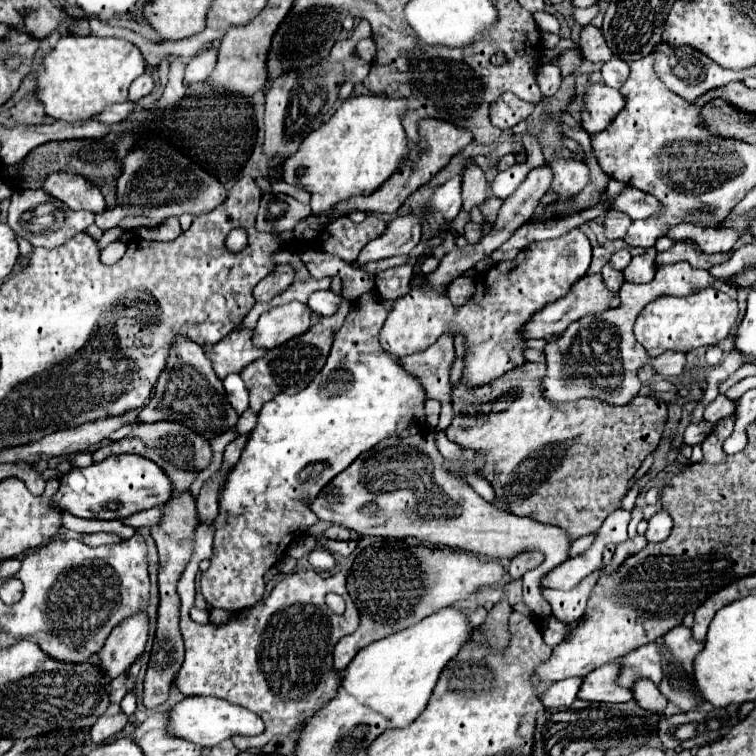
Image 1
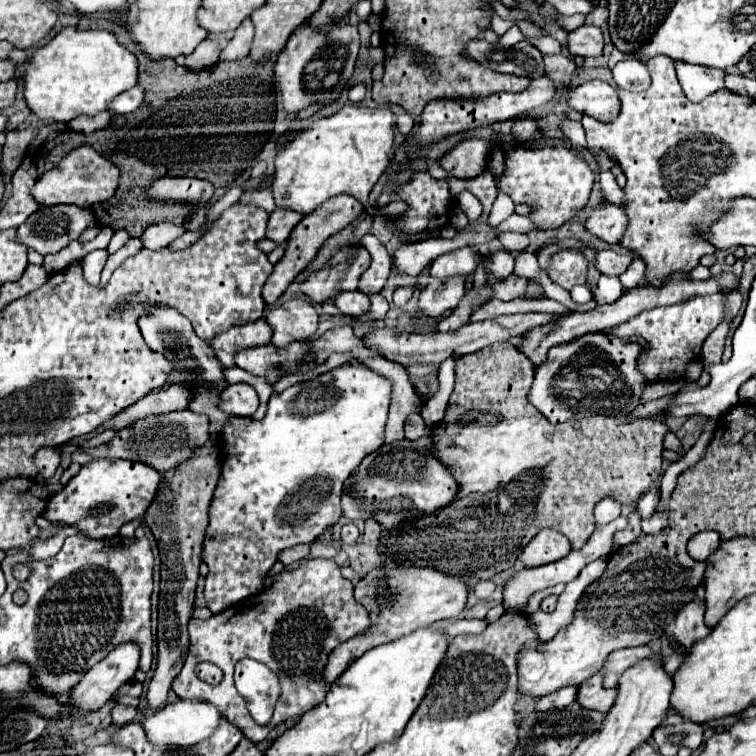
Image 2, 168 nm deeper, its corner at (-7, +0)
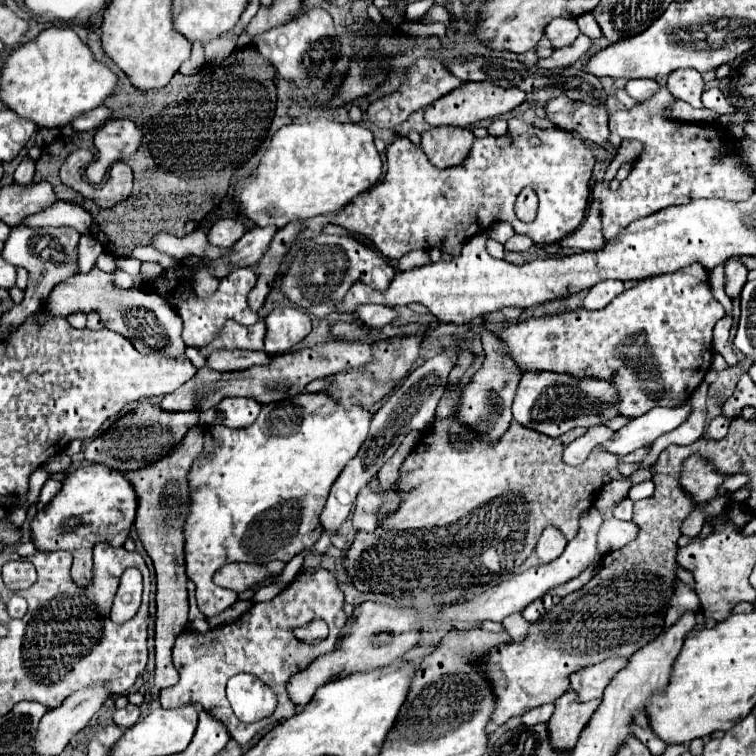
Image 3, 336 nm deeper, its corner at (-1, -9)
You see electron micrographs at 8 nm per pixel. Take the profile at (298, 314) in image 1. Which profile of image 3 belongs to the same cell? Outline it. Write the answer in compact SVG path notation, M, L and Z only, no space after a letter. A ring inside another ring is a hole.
M276 307L266 321L266 353L278 355L298 345L312 329L310 315L294 307Z

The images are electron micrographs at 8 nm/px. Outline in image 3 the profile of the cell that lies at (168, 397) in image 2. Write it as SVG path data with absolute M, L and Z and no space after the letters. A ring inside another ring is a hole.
M328 341L318 343L308 349L292 349L282 355L274 355L270 363L266 365L254 365L244 371L214 371L210 367L198 369L198 373L178 387L174 393L166 395L162 399L162 409L166 411L204 411L214 405L218 405L226 397L252 397L258 403L274 403L292 399L294 395L302 393L304 387L314 381L328 375L336 375L338 371L346 369L358 369L370 361L372 345L366 343L346 343L346 341Z

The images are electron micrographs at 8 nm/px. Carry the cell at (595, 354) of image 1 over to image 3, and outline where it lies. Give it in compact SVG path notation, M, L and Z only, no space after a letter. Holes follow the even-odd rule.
M550 371L522 375L514 395L512 417L522 427L534 429L548 437L560 437L574 427L604 425L614 419L614 387L604 379L570 379L570 375L554 375Z

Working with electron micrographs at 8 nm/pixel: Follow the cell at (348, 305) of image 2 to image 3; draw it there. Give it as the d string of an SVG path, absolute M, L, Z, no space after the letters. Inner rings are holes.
M362 305L356 309L356 317L374 329L380 329L388 323L394 323L398 319L398 313L394 307L388 305Z

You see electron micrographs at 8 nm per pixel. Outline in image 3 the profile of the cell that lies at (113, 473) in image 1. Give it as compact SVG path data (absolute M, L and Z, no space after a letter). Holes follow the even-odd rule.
M82 465L76 471L70 471L66 479L62 481L62 489L54 495L54 499L46 505L46 509L38 511L36 517L30 523L32 529L32 543L36 545L38 551L70 551L74 555L74 565L72 565L72 581L78 587L88 587L92 583L94 571L92 571L92 547L98 541L106 541L114 547L122 547L124 541L128 539L128 533L132 529L136 517L136 495L130 483L126 483L124 475L102 465Z

